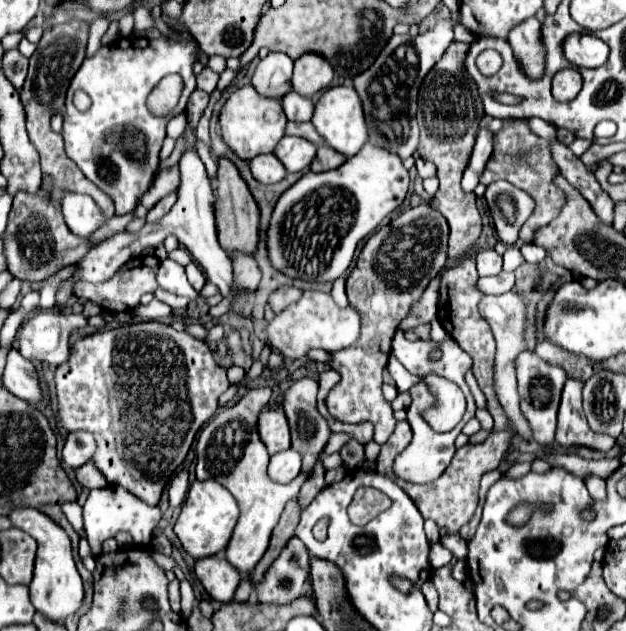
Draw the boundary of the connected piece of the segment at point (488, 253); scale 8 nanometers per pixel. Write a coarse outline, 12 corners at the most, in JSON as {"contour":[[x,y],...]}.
{"contour":[[494,250],[476,254],[480,276],[502,272],[502,256]]}

